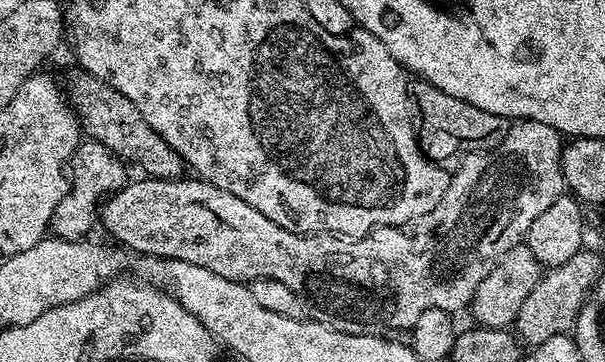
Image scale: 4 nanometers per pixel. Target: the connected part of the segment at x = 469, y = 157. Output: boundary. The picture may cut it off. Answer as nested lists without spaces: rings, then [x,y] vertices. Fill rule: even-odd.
[[[518,121],[511,124],[509,131],[504,135],[501,143],[495,149],[483,157],[481,153],[467,153],[457,162],[458,170],[453,170],[448,187],[442,190],[442,198],[436,207],[428,215],[424,215],[418,221],[411,221],[409,225],[401,227],[397,225],[379,225],[378,228],[370,230],[365,237],[339,237],[337,235],[307,235],[304,233],[289,233],[284,227],[272,223],[268,215],[260,215],[256,207],[248,207],[244,199],[236,199],[228,191],[216,187],[212,183],[201,179],[186,181],[187,179],[175,179],[173,181],[160,181],[157,177],[147,176],[146,181],[134,181],[122,186],[117,193],[111,193],[106,198],[100,209],[100,225],[103,225],[112,236],[115,237],[119,246],[125,247],[131,254],[143,257],[171,257],[180,259],[184,263],[196,263],[196,267],[204,267],[208,271],[216,271],[216,275],[224,275],[224,279],[232,279],[249,283],[256,279],[276,279],[276,283],[284,283],[284,287],[292,287],[296,296],[301,297],[307,306],[314,308],[313,320],[319,321],[321,325],[332,327],[336,331],[345,333],[369,333],[371,335],[382,335],[385,329],[403,329],[409,331],[414,328],[416,319],[424,315],[424,311],[433,309],[443,309],[452,314],[457,314],[458,309],[465,310],[474,298],[476,287],[484,283],[488,276],[488,271],[512,251],[512,247],[523,244],[528,227],[532,227],[532,222],[543,213],[551,203],[556,203],[567,192],[566,180],[562,174],[562,151],[564,148],[563,134],[557,133],[548,123],[536,123],[535,121]]]

